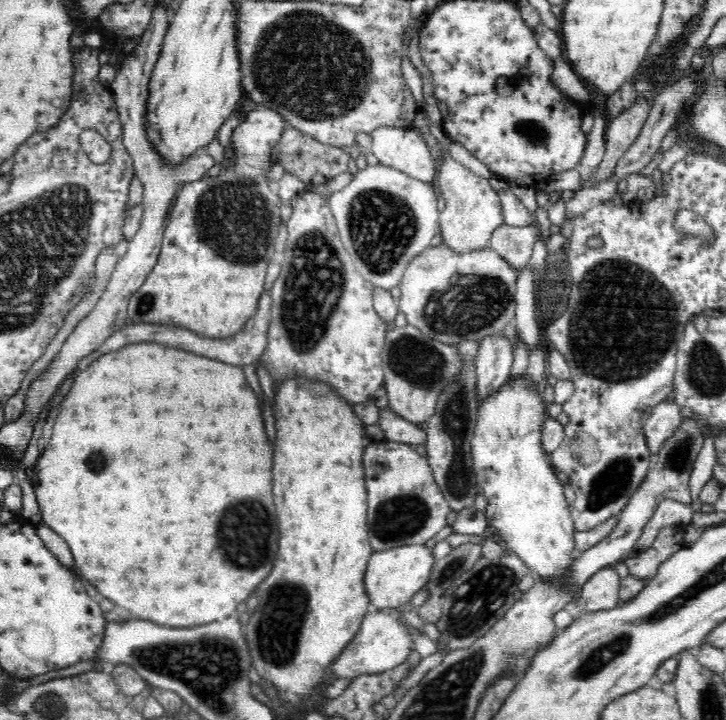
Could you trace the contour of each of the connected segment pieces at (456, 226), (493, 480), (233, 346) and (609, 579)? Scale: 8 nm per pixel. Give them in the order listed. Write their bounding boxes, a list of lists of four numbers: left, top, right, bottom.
[[430,124,505,252],[470,374,580,582],[74,290,271,370],[579,567,621,612]]

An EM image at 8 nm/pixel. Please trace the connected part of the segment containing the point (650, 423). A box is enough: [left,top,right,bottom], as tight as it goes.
[643,401,682,456]

